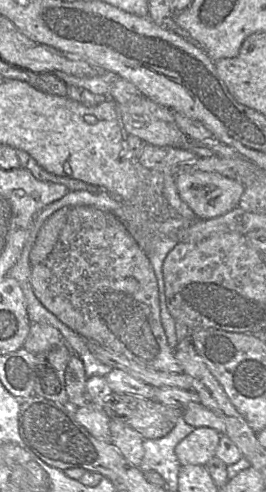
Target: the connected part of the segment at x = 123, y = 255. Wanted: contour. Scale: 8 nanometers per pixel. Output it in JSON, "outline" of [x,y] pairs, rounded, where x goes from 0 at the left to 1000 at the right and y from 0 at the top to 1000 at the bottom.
{"outline":[[[289,419],[271,423],[195,512],[162,533],[117,543],[117,577],[135,604],[162,622],[323,693],[361,695],[564,752],[688,758],[684,748],[654,722],[650,709],[639,707],[632,699],[605,657],[594,577],[564,528],[489,478],[466,453],[425,433],[346,419]]]}

